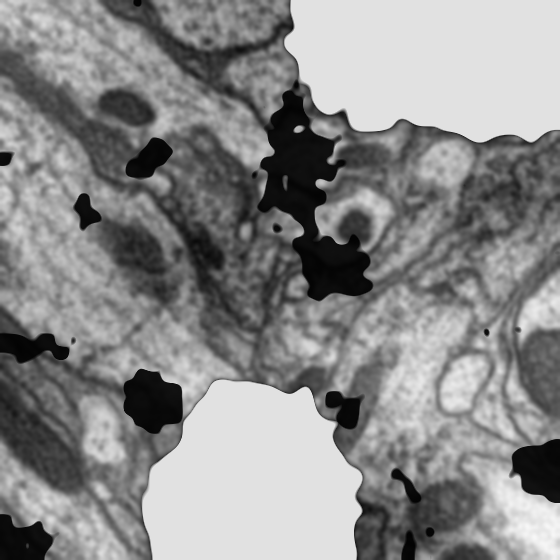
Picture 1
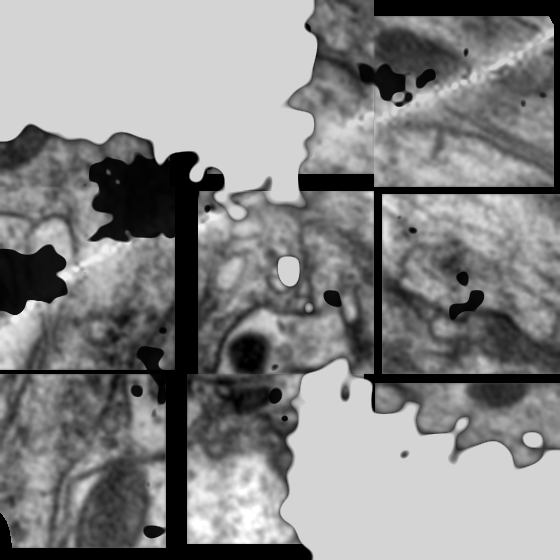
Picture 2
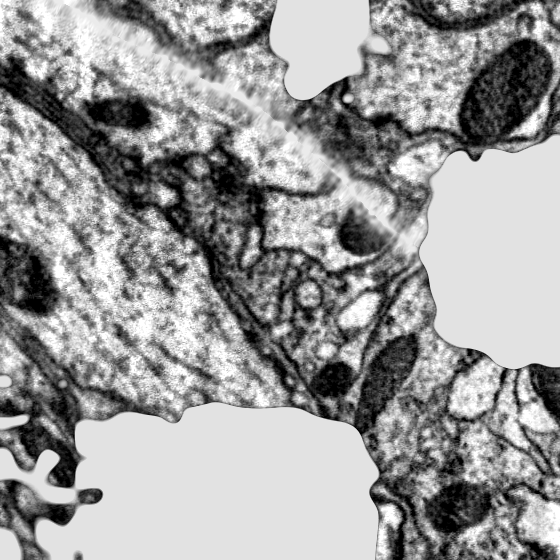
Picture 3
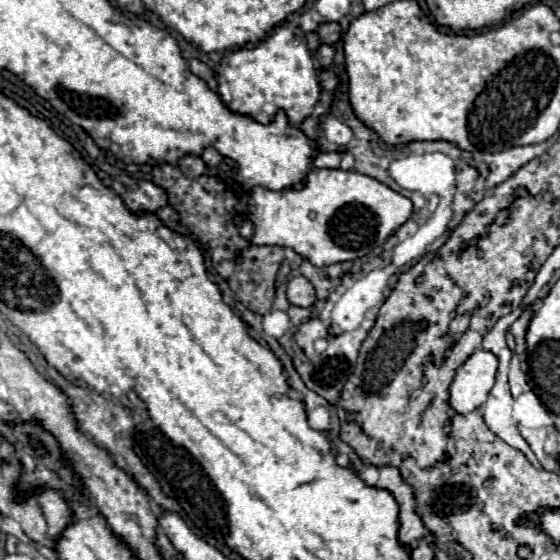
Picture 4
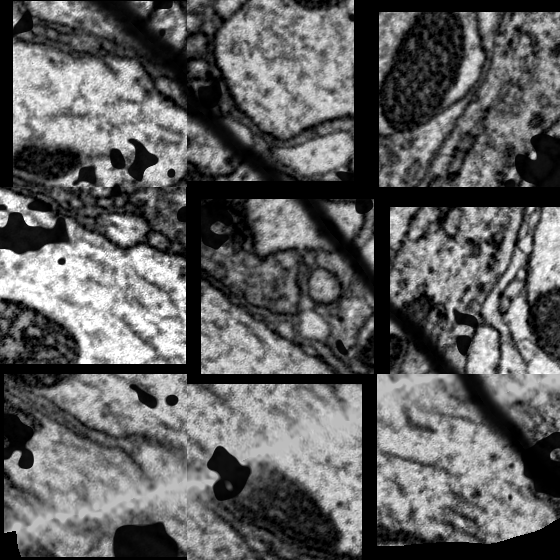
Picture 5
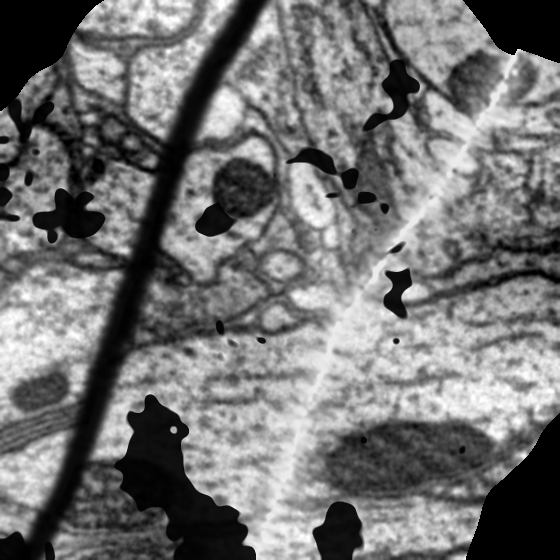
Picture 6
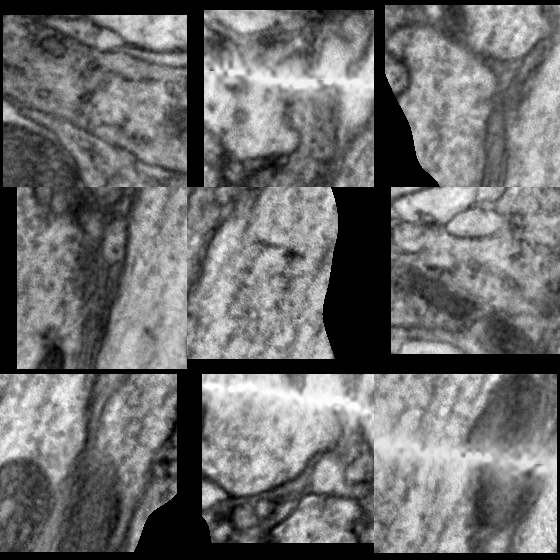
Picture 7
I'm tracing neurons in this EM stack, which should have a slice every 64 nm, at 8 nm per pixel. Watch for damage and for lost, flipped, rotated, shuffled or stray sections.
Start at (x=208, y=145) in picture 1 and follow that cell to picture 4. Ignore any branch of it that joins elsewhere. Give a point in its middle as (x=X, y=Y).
(x=212, y=158)

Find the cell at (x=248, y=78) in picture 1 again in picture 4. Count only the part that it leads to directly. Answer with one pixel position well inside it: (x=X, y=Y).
(x=278, y=76)

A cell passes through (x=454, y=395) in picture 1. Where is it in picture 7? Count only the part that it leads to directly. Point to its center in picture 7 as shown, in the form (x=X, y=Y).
(x=474, y=221)

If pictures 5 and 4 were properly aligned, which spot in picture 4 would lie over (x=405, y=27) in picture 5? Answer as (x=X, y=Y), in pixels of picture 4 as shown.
(x=505, y=59)

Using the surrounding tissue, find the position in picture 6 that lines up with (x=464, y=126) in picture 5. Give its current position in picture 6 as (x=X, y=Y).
(x=285, y=4)

